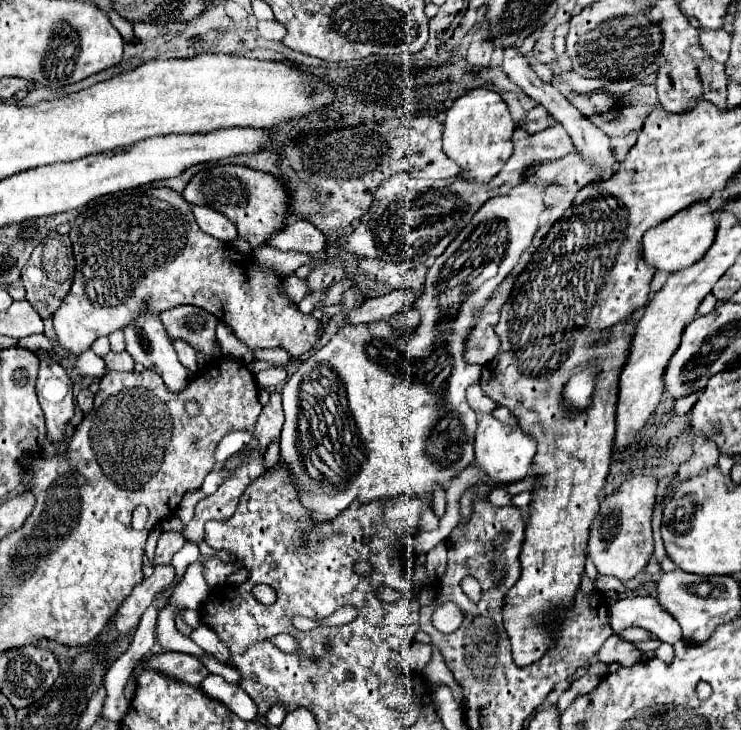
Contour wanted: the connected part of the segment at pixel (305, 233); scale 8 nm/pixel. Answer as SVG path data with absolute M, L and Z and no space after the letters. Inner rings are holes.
M297 220L293 224L283 226L283 230L275 232L263 246L271 246L275 250L295 250L319 256L325 250L325 236L307 220Z

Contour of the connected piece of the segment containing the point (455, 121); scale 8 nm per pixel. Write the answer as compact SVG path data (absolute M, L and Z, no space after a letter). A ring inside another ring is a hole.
M473 88L453 100L451 108L447 108L447 118L443 124L443 152L459 164L465 178L489 182L501 172L503 164L513 154L513 130L515 122L501 96L489 88Z

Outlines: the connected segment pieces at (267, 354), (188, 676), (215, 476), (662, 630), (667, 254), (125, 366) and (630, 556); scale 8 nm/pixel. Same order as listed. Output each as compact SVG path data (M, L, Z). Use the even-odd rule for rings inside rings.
M269 348L269 350L253 350L253 354L255 354L255 358L257 358L257 360L269 362L269 364L273 364L273 366L277 366L277 368L287 366L287 364L289 364L289 360L291 360L289 352L287 352L287 350L279 350L279 348Z
M165 652L165 654L153 656L151 668L195 686L201 684L203 676L209 676L209 670L203 666L203 662L197 656L183 654L183 652ZM201 668L203 668L203 674L201 674Z
M215 466L213 472L207 474L207 478L205 478L203 486L201 486L201 492L203 492L203 494L211 494L211 492L217 490L217 486L219 486L221 480L223 480L223 470L221 470L221 468L223 468L223 466Z
M653 596L621 598L610 605L608 617L615 633L626 628L641 627L649 630L663 643L675 644L683 638L679 622L671 618Z
M695 202L683 212L677 212L663 224L657 224L655 228L649 228L643 236L643 258L647 264L651 264L657 270L665 272L675 272L681 268L687 268L695 264L695 260L703 258L703 254L709 250L713 244L717 230L717 222L711 218L711 208L707 202Z
M109 352L103 360L109 370L133 370L133 364L135 364L127 352L121 352L121 354Z
M635 476L625 480L611 496L601 502L599 518L593 522L589 538L589 558L599 574L615 576L621 582L635 578L647 566L653 554L651 514L655 504L657 480L653 476Z

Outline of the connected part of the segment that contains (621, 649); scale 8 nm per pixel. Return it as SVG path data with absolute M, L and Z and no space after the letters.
M613 634L609 636L609 640L601 646L601 650L597 652L597 658L605 664L611 664L611 662L619 662L621 666L631 666L639 660L641 652L635 648L633 642L629 640L623 640L621 636Z

